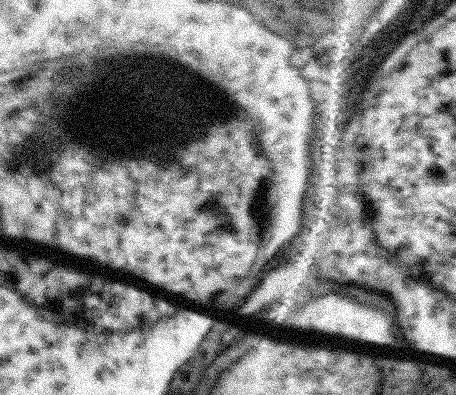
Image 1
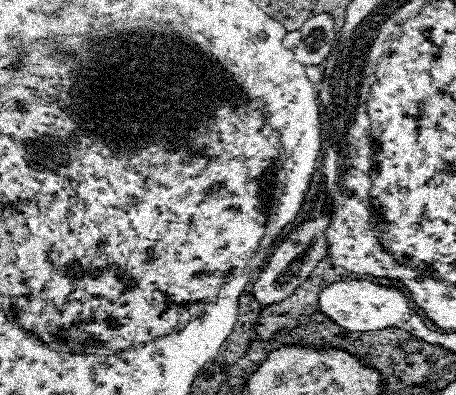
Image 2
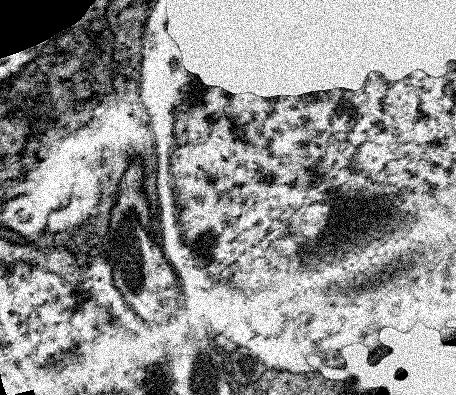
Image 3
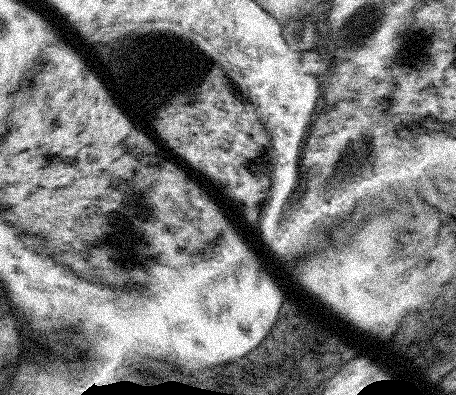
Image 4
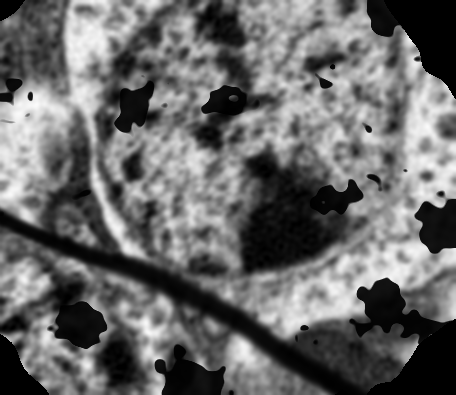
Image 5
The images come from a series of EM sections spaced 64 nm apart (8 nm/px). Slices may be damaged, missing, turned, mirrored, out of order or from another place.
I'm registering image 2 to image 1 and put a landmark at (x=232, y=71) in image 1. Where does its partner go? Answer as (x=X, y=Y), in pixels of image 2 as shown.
(x=237, y=55)

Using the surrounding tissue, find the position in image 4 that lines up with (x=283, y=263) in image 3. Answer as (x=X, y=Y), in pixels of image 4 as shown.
(x=208, y=100)

